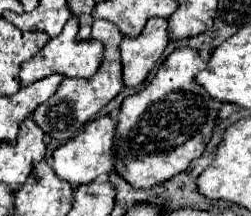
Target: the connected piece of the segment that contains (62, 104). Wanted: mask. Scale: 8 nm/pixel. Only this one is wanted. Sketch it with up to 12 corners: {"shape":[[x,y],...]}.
{"shape":[[94,21],[106,47],[90,79],[64,79],[32,113],[58,141],[72,139],[124,89],[122,35]]}

